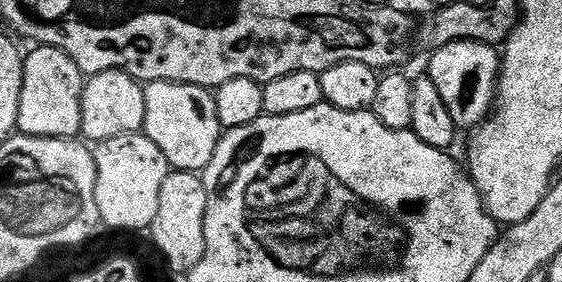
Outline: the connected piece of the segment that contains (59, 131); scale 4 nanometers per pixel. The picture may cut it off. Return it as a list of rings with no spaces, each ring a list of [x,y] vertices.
[[[38,46],[35,52],[24,56],[24,82],[20,90],[20,110],[17,131],[24,136],[43,136],[68,140],[77,137],[82,130],[80,106],[84,74],[72,62],[72,58],[58,48]]]

